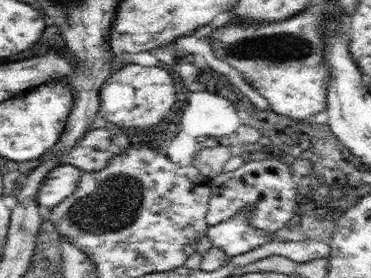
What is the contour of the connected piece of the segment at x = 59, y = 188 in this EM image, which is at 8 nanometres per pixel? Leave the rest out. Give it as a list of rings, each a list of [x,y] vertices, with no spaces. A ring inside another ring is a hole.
[[[71,164],[56,165],[48,174],[42,186],[38,189],[38,204],[53,208],[70,196],[80,183],[82,170]]]

